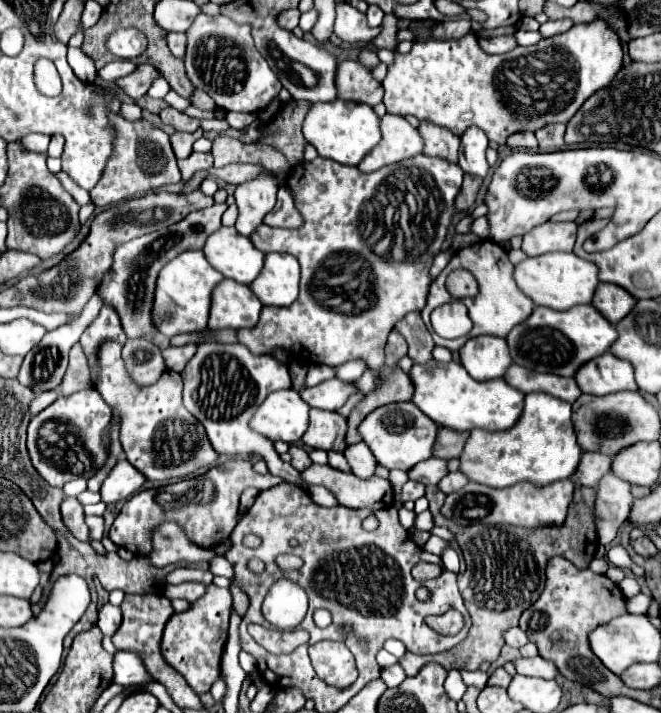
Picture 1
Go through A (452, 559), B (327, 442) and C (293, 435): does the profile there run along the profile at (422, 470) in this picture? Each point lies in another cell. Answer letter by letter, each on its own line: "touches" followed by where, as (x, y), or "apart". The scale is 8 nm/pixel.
A: apart
B: apart
C: apart

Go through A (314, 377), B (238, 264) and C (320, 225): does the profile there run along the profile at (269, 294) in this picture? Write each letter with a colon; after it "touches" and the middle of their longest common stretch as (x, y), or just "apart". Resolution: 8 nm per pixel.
A: apart
B: touches (261, 270)
C: touches (299, 278)

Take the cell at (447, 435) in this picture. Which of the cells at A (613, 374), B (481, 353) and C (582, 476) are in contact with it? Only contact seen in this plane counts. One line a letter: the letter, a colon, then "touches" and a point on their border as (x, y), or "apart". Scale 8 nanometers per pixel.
A: apart
B: apart
C: apart

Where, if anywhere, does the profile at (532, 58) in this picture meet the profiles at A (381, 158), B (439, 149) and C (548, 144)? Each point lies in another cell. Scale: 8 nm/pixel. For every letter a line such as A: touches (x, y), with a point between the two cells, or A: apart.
A: touches (396, 114)
B: touches (442, 127)
C: touches (549, 124)

